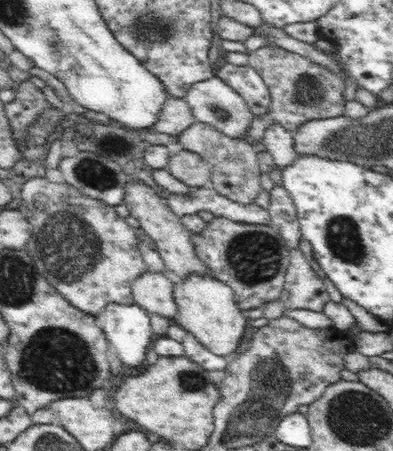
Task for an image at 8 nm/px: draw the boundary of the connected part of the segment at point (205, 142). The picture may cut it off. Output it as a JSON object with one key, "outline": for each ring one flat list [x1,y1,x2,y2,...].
{"outline":[[199,122,188,127,178,139,182,142,184,150,199,154,211,165,210,186,220,191,220,195,242,205,254,203,256,196,263,189,260,184,260,159,257,159,257,149,251,144,230,140,230,137,213,126]]}

